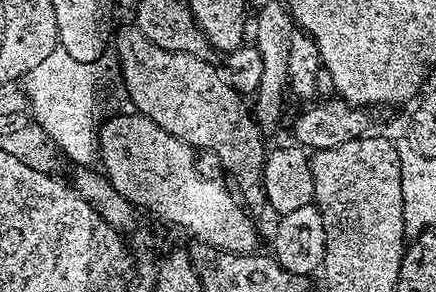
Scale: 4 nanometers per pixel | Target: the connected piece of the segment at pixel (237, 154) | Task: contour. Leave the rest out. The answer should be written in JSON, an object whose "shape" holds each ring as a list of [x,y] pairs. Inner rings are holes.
{"shape":[[[135,26],[129,28],[116,29],[115,44],[117,40],[117,60],[119,65],[119,80],[125,84],[125,92],[133,99],[133,104],[138,113],[154,120],[159,126],[173,136],[178,136],[186,144],[194,149],[206,148],[209,152],[214,152],[221,159],[221,164],[237,179],[236,187],[245,191],[244,199],[260,201],[263,196],[261,187],[261,172],[265,168],[265,154],[267,144],[261,141],[263,135],[256,119],[245,109],[242,93],[233,89],[225,81],[224,75],[217,72],[205,60],[200,60],[200,55],[191,52],[168,52],[163,50],[148,40]]]}

